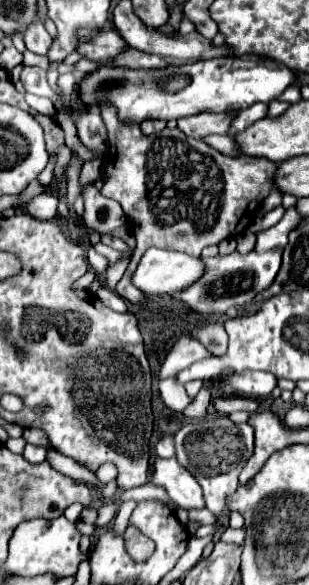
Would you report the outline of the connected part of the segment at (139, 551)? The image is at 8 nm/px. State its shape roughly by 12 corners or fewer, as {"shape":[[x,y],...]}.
{"shape":[[128,526],[126,550],[136,562],[152,556],[154,542]]}

